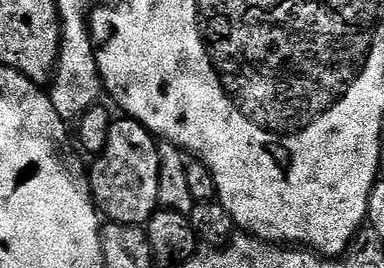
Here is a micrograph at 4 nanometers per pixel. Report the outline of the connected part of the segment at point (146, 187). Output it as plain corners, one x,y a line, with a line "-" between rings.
130,119
116,120
109,131
109,139
105,143
103,152
94,158
95,166
90,166
91,196
96,206
108,222
116,221
122,225
146,226
147,220
155,210
160,208
157,195
159,182
159,145
151,132
139,121

